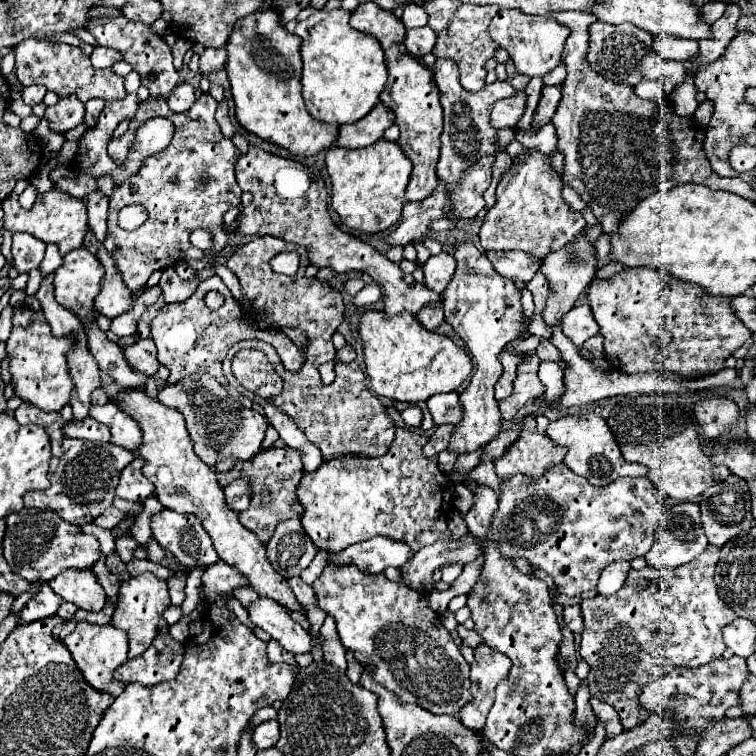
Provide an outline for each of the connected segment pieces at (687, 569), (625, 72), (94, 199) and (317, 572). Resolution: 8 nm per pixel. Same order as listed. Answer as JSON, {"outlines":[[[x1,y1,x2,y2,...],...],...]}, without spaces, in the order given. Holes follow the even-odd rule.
{"outlines":[[[708,545,704,553,700,553,694,561,680,565,680,569,662,571,662,569,650,569,648,565,640,571,630,569,628,583,618,593,608,597,596,595,580,603,582,615,584,615,584,631,582,631,582,643,578,653,590,665,590,673,586,677,590,695,598,697,600,701,612,705,618,711,624,731,638,727,650,717,648,711,636,699,642,693,644,685,648,685,650,681,662,675,668,675,680,665,688,669,696,669,696,667,708,665,710,661,722,659,722,653,726,649,722,641,722,629,730,625,734,619,738,619,740,615,736,615,736,611,730,605,726,605,718,595,718,589,714,583,718,557,720,557,720,549,714,545],[640,579,648,579,652,585,644,591,638,591,636,583]],[[596,21,590,27,590,49,586,53,586,63,590,65,592,71,604,75,606,79,612,81,622,81,626,85,638,85,642,79,660,79,664,81,670,77,674,83,680,83,682,79,688,77,686,69,682,63,666,61,654,53,654,37,638,29,636,25,622,23,622,25,610,25,610,23,600,23]],[[94,191,86,195,84,199,86,211,88,211,88,225,94,229,98,241,106,239,106,215,108,215,108,197,100,191]],[[318,551,318,555,314,557,314,561,300,573,300,579,302,579,304,583,312,585,312,583,322,575,322,571,324,571,324,567,326,567,326,557,328,557,328,553]]]}

